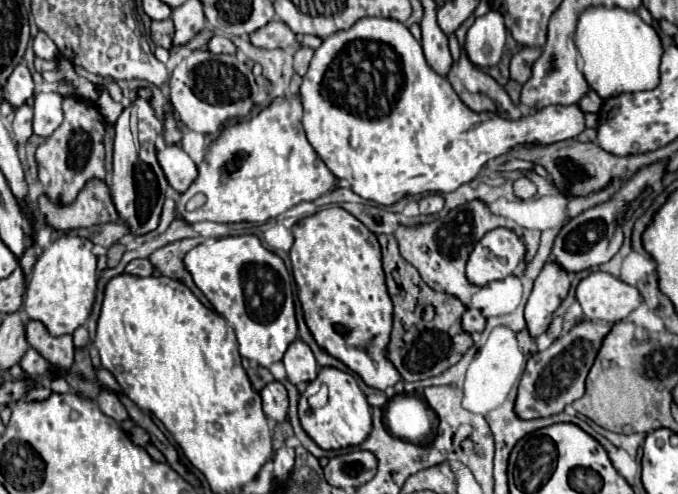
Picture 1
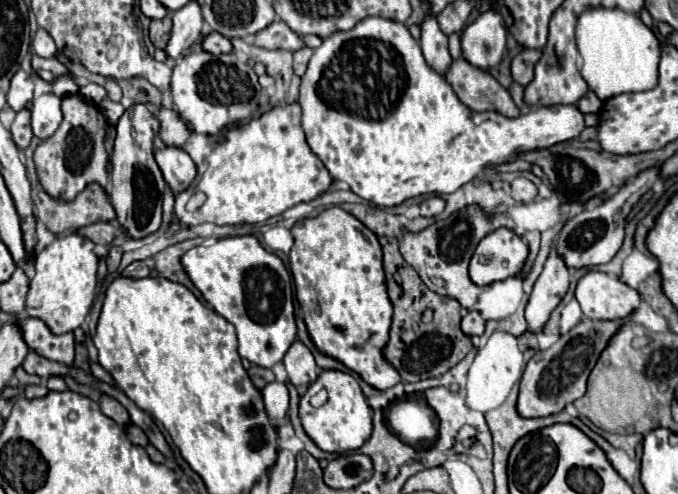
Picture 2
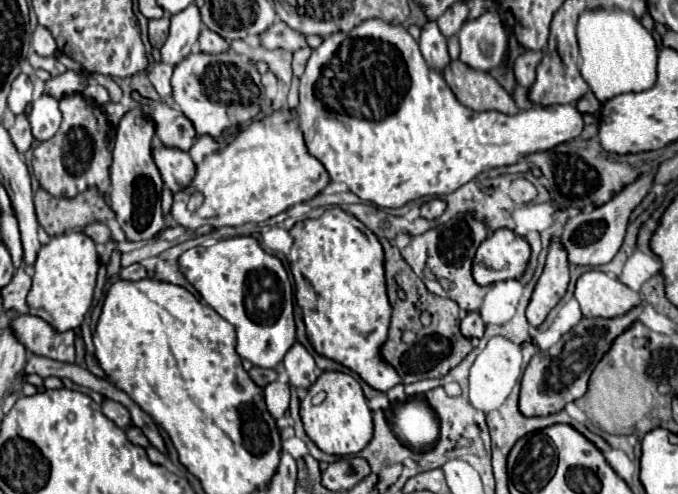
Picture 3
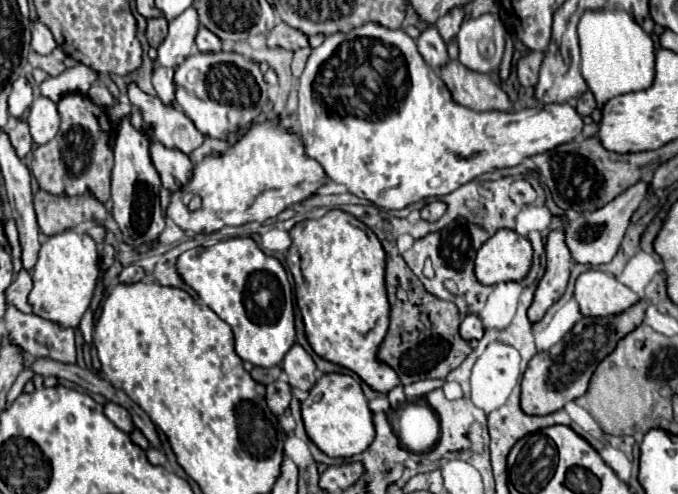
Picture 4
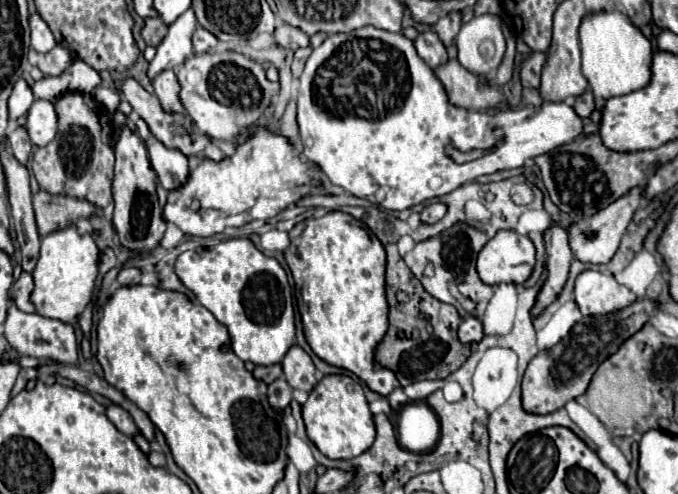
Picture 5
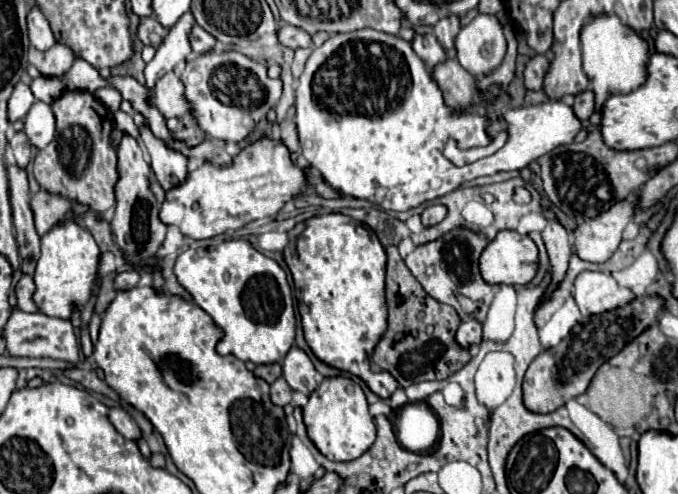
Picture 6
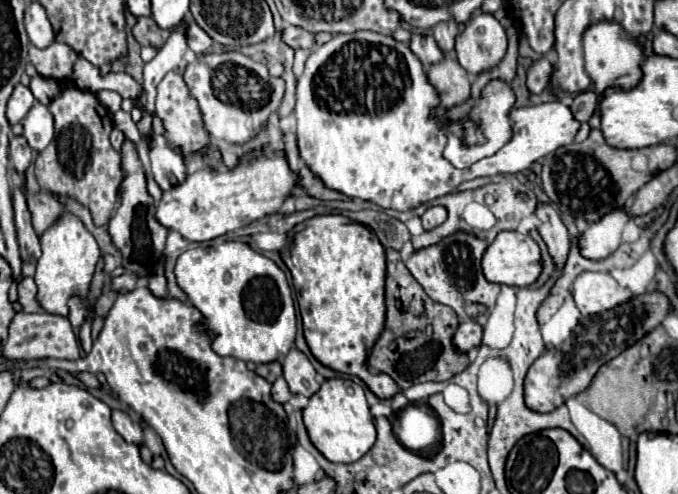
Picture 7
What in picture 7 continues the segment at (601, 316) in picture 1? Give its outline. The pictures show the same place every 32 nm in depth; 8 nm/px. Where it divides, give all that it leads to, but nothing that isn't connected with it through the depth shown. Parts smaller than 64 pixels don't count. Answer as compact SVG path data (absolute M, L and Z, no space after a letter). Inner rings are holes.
M582 272L574 280L572 296L578 310L588 316L624 304L632 298L632 292L622 288L608 272Z

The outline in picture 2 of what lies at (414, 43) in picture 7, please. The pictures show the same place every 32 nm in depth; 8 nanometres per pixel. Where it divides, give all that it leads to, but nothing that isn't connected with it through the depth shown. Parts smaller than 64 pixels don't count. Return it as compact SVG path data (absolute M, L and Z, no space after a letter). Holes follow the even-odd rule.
M424 2L424 4L426 4L426 18L422 22L420 48L424 52L428 66L434 68L438 74L444 74L452 64L452 58L448 52L448 36L442 34L442 30L438 28L434 14L430 12L430 2Z

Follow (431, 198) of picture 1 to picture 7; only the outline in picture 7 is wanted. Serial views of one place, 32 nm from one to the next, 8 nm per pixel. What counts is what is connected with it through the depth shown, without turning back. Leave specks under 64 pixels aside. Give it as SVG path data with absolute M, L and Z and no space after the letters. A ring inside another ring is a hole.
M430 206L430 208L422 214L424 230L436 228L436 226L440 226L444 220L446 220L446 208L444 208L444 206Z

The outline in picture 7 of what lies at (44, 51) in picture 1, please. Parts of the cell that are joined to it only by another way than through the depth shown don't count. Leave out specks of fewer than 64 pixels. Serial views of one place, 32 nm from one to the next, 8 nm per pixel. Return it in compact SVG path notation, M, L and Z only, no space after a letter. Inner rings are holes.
M32 2L26 8L26 30L28 30L28 38L36 48L48 48L54 42L54 32L52 26L46 18L44 8L38 2Z

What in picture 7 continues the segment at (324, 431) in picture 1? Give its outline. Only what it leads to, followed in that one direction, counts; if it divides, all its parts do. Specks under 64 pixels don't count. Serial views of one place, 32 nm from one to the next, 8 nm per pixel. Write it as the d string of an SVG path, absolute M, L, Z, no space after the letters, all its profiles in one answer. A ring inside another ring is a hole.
M330 378L324 380L320 390L310 398L304 408L304 424L312 444L330 460L330 462L356 462L360 460L376 442L374 418L368 410L368 402L362 386L348 378Z

